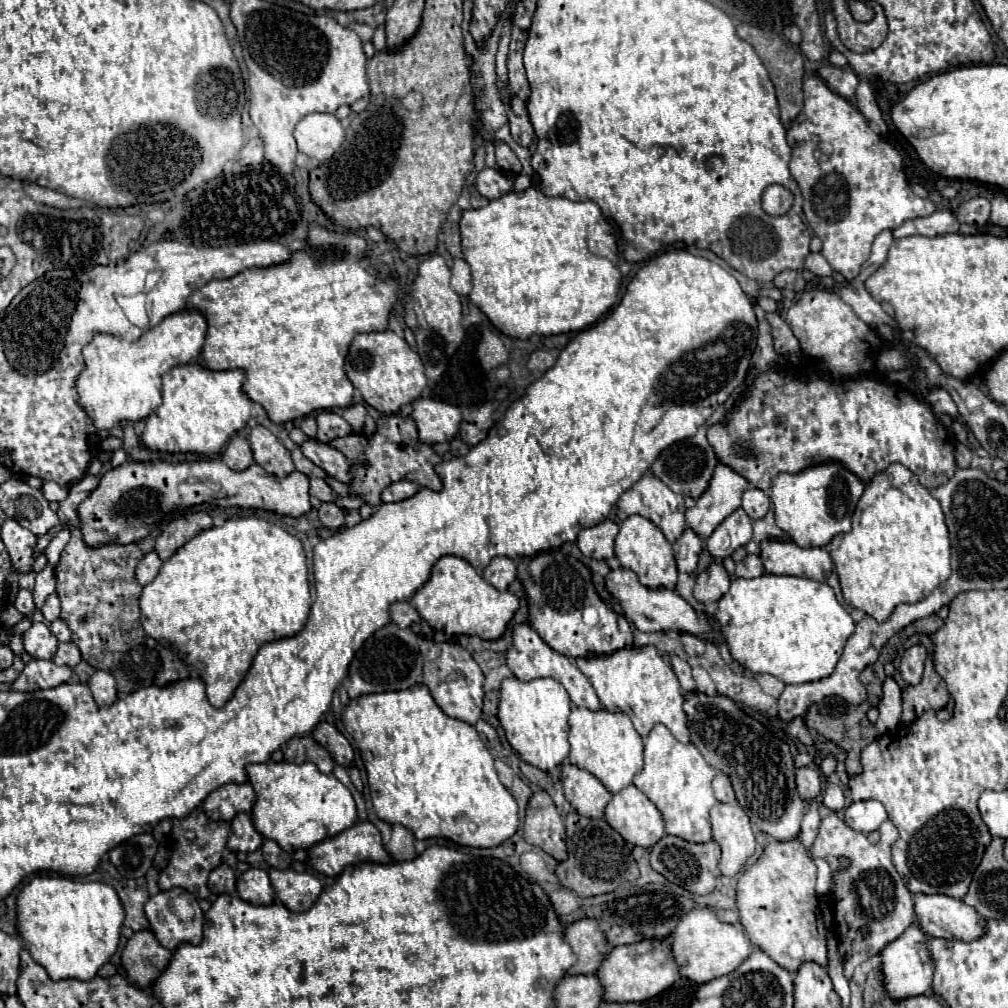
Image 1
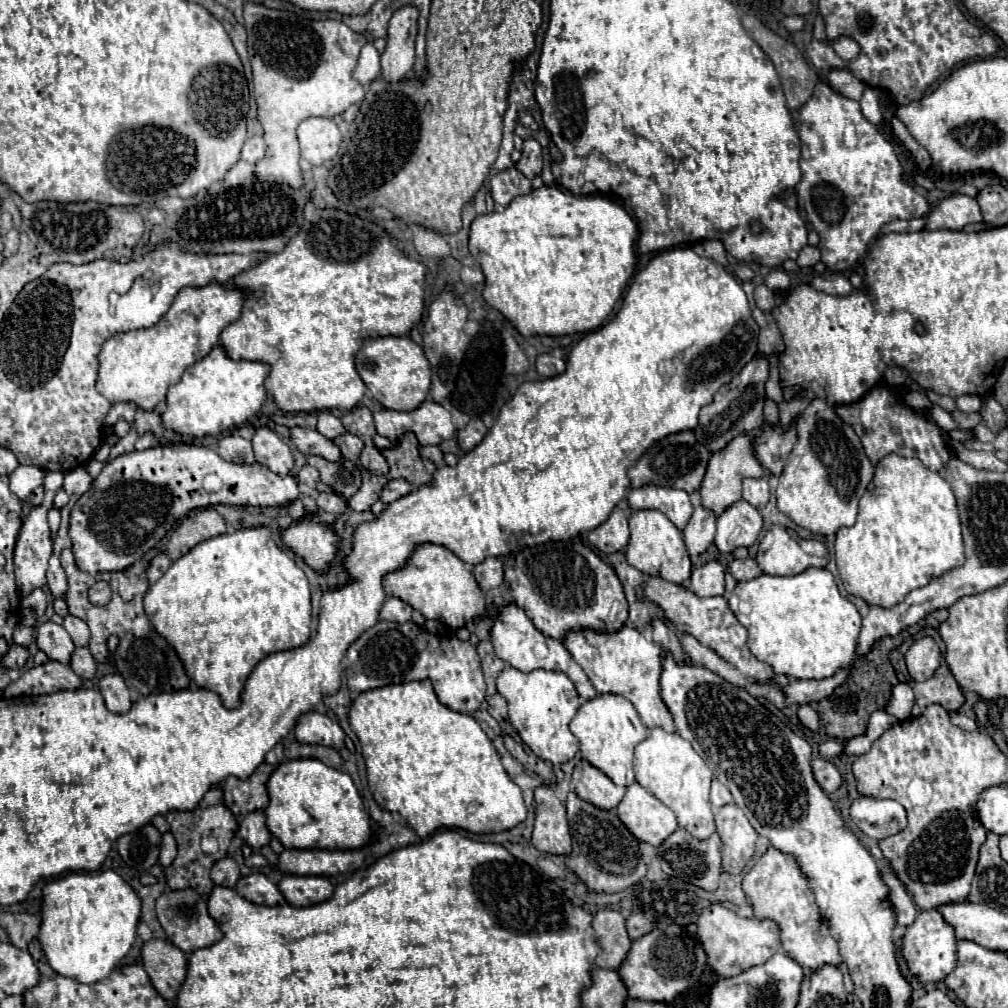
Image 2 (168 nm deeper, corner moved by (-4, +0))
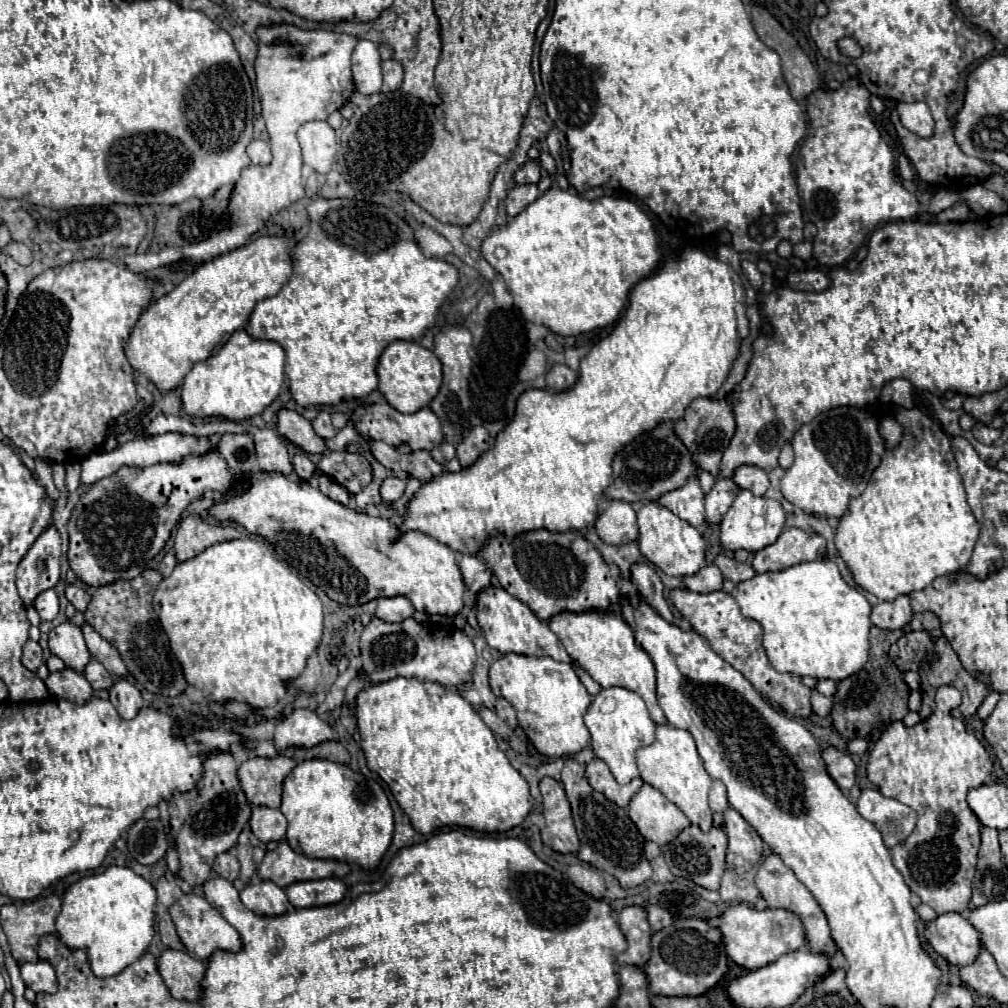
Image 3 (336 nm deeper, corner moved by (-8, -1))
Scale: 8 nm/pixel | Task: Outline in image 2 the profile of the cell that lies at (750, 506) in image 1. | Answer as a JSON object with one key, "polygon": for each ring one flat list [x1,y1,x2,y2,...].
{"polygon":[[745,478,743,480,743,498,755,508,763,508,769,500,769,484,765,478]]}

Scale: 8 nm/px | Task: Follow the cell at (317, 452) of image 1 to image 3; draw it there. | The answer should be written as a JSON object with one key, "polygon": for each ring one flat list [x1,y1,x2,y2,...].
{"polygon":[[281,409,279,411,279,423,277,423,277,431,289,439,291,443,295,443,297,447,301,447,305,453,325,453,327,445,325,439,321,439,311,423,307,419,303,419,299,413,289,411,289,409]]}

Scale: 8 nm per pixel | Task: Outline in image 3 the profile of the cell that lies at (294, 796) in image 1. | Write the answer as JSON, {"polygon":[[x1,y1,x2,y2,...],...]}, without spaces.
{"polygon":[[313,759,299,763,283,781,279,811,287,817,287,843,295,853,337,859,375,869,393,837,393,811,381,785,373,785,347,765]]}

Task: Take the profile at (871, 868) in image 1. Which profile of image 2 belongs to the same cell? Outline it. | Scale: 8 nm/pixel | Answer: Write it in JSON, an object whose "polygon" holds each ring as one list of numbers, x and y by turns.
{"polygon":[[887,862,881,866,881,878,885,880,885,884,891,888,891,902,895,906,895,914,897,914,897,924,901,926,911,926,917,918,917,908,913,898,907,894,903,882,889,870]]}

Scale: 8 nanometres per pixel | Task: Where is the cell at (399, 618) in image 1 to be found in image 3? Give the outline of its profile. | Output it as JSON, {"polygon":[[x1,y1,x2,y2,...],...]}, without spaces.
{"polygon":[[383,597,383,599,377,599,377,603,379,605,375,615,387,623,401,623,415,613,407,597]]}

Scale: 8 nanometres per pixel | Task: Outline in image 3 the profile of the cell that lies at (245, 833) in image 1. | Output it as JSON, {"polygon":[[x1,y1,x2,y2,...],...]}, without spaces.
{"polygon":[[253,807,251,815,251,831,257,839,263,843,269,841,283,841,285,839,285,829,287,829,287,819,279,809,269,809,269,807]]}

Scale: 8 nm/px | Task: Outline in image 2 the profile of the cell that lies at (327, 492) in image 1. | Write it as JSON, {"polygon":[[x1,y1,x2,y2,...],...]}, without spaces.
{"polygon":[[305,464,301,470,299,470,299,474,297,474,297,478,301,480,301,482,305,482,307,486,311,486,311,488,315,488,315,484,319,482,319,472,313,468,313,466,309,466,309,464]]}

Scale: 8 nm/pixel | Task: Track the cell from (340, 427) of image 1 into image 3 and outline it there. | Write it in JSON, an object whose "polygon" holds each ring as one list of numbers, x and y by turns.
{"polygon":[[321,411,321,413,317,415,317,419,313,421,313,429,315,429,315,433,317,433,319,437,323,437,323,439,331,439,331,437,337,435,337,429,333,427,331,415,329,415,327,411]]}

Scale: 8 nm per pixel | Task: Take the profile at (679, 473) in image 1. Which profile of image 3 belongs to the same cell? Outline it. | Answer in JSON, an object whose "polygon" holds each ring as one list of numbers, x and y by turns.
{"polygon":[[667,421,665,425,659,425,649,433,643,433,633,443,629,443,615,457,613,471,615,471,615,483,605,491,605,497,627,501,627,503,655,501,659,495,683,487,689,477,699,475,693,453,679,441,671,421]]}

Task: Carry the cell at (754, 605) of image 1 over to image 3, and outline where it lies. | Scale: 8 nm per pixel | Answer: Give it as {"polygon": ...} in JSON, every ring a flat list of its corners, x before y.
{"polygon":[[829,559,793,565,781,573,755,575,749,581,741,581,735,587,733,597,739,603,741,613,763,627,763,647,765,647,767,659,779,673,793,673,799,677,809,675,815,679,841,681,857,673,857,669,861,669,861,665,865,665,869,657,871,605,859,591,851,589,841,579,837,565]]}

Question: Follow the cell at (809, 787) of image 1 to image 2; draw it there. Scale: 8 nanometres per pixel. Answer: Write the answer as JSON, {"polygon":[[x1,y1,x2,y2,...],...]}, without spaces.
{"polygon":[[815,758,815,760,811,762,811,766,813,766,815,780,819,782,819,786,821,786,827,794,835,792,835,790,841,786,843,778,841,778,837,766,831,764,829,760,825,760,825,758]]}

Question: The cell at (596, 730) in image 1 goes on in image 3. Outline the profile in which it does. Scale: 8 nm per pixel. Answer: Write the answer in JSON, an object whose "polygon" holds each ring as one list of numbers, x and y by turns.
{"polygon":[[623,687,601,689,599,695,593,697,585,713,585,725,591,733,593,753,609,765,617,783,629,783,631,779,639,777,639,769,635,765,635,751,655,741,657,725,651,721,645,701,637,693]]}

